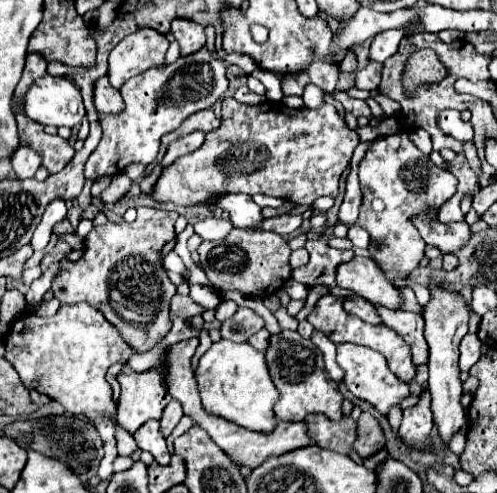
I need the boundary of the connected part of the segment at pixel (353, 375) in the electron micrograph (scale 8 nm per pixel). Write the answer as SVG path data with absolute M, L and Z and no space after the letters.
M337 343L337 363L339 367L345 371L343 383L347 385L347 389L359 397L369 401L371 405L375 405L375 409L379 409L383 415L387 415L389 407L399 405L401 399L405 399L409 395L409 387L407 383L399 381L387 367L385 357L369 347L361 347L355 343Z

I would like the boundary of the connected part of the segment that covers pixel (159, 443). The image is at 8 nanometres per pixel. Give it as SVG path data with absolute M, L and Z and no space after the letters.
M149 421L145 423L145 427L139 427L135 431L135 441L137 445L143 449L143 451L149 451L157 463L161 465L167 465L171 455L169 455L169 449L167 449L167 443L159 431L159 421Z

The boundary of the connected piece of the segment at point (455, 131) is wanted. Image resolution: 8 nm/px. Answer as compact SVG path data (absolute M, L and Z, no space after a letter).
M441 111L439 113L439 127L447 133L447 135L451 135L451 137L455 137L455 139L469 139L471 135L473 135L473 127L471 127L471 123L469 121L463 121L461 117L459 117L459 111Z

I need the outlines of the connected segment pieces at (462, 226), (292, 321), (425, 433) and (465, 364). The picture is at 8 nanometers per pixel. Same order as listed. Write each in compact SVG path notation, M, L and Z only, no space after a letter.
M431 215L427 219L417 217L415 227L419 229L423 241L427 245L439 247L441 253L455 253L457 249L465 247L471 239L471 227L467 223L439 223L437 215Z
M279 307L279 309L275 311L275 317L277 317L281 329L297 329L297 319L291 317L285 307Z
M423 389L423 393L419 395L419 403L415 407L403 409L403 421L399 427L399 435L409 447L427 449L429 447L427 437L429 437L431 427L433 427L433 419L429 411L429 391Z
M467 333L461 339L461 357L459 357L459 369L471 369L479 361L479 347L481 341L477 335Z

